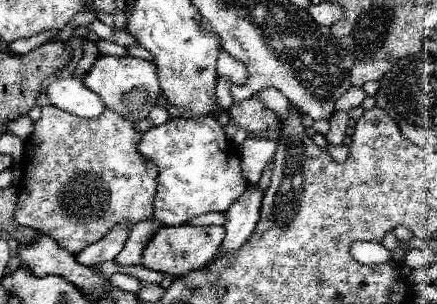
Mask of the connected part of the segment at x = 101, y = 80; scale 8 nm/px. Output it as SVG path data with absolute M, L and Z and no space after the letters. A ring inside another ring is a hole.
M98 56L92 70L86 74L84 84L96 92L106 108L114 110L116 114L120 114L122 118L130 120L130 122L138 122L148 118L152 106L156 106L158 96L160 96L160 84L158 84L158 74L156 74L156 66L140 60L140 58L114 58L114 56Z

